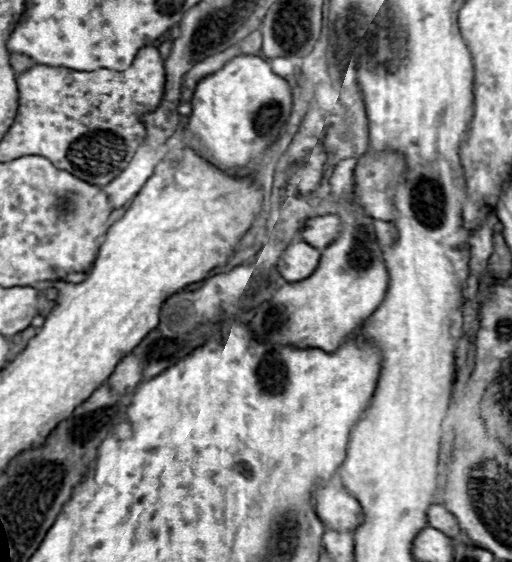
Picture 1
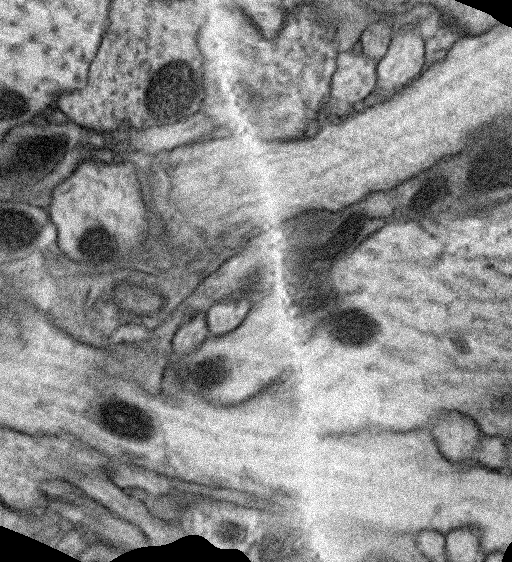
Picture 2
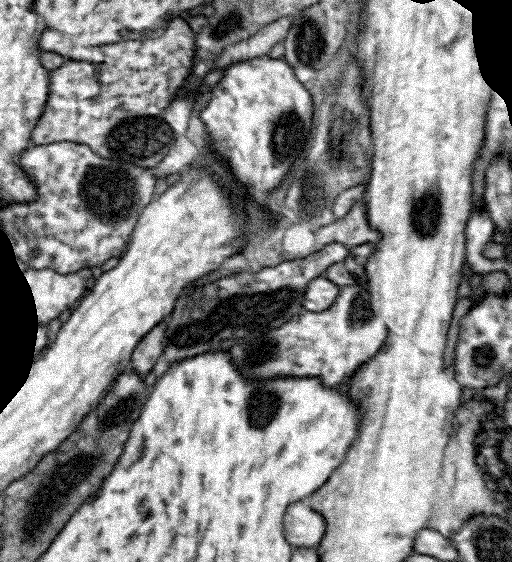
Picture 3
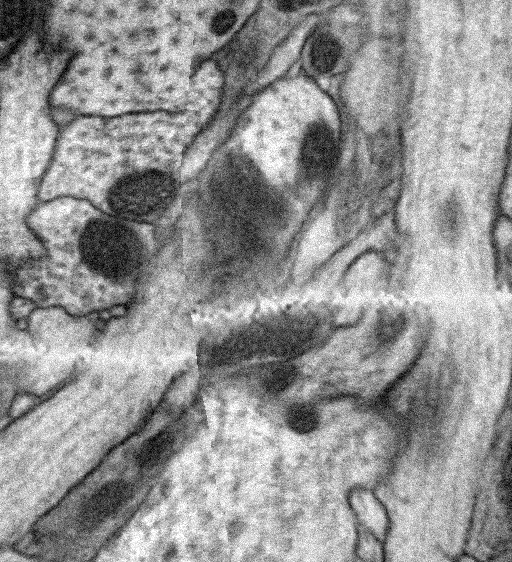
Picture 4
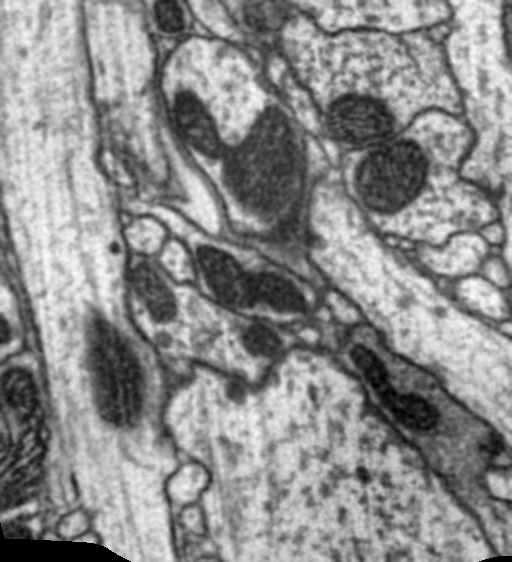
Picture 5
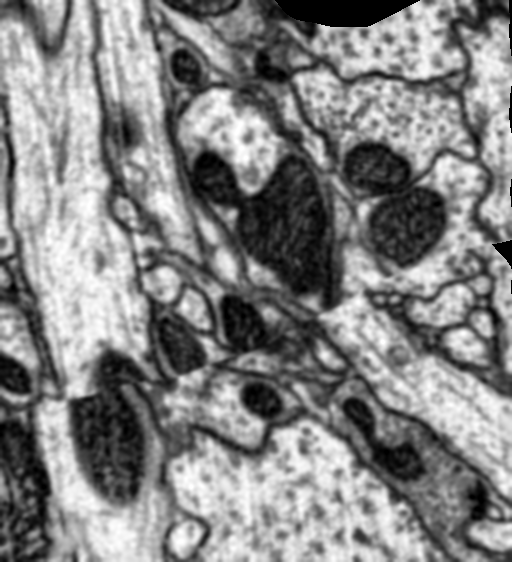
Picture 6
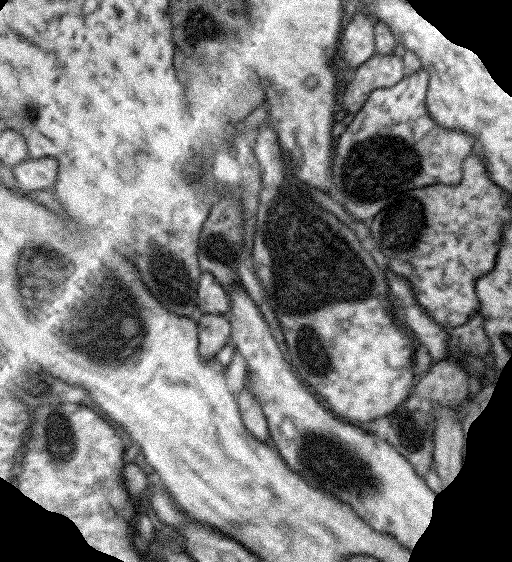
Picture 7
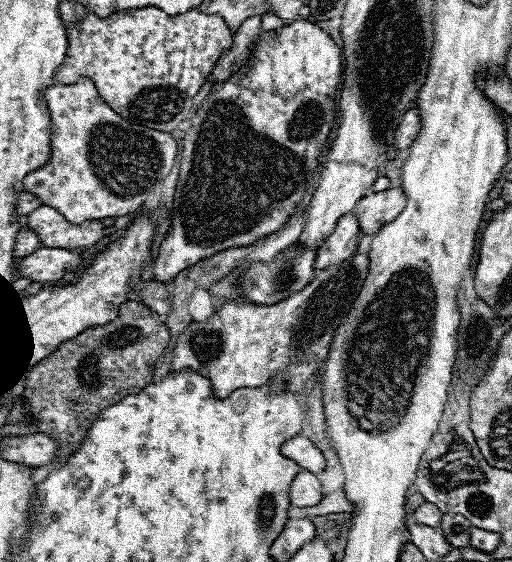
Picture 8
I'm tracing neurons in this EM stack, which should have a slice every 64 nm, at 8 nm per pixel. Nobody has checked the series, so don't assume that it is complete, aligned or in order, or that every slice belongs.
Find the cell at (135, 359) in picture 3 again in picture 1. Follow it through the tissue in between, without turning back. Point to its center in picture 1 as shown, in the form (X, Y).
(128, 376)

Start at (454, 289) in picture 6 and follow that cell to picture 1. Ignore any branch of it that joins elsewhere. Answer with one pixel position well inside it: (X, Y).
(5, 311)

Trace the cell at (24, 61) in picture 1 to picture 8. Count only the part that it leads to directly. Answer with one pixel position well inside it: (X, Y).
(69, 11)

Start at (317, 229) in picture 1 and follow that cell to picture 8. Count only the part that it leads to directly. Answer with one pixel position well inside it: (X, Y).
(374, 213)

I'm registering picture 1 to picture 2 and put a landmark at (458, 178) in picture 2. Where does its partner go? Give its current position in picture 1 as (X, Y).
(65, 450)

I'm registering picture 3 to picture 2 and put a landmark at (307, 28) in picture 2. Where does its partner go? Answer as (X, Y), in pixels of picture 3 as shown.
(10, 224)

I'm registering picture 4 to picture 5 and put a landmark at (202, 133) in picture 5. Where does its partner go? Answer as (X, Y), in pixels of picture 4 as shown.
(310, 171)

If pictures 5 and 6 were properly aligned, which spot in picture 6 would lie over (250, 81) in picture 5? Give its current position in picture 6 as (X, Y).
(267, 129)

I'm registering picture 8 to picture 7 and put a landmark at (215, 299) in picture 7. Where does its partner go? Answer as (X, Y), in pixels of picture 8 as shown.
(341, 236)

